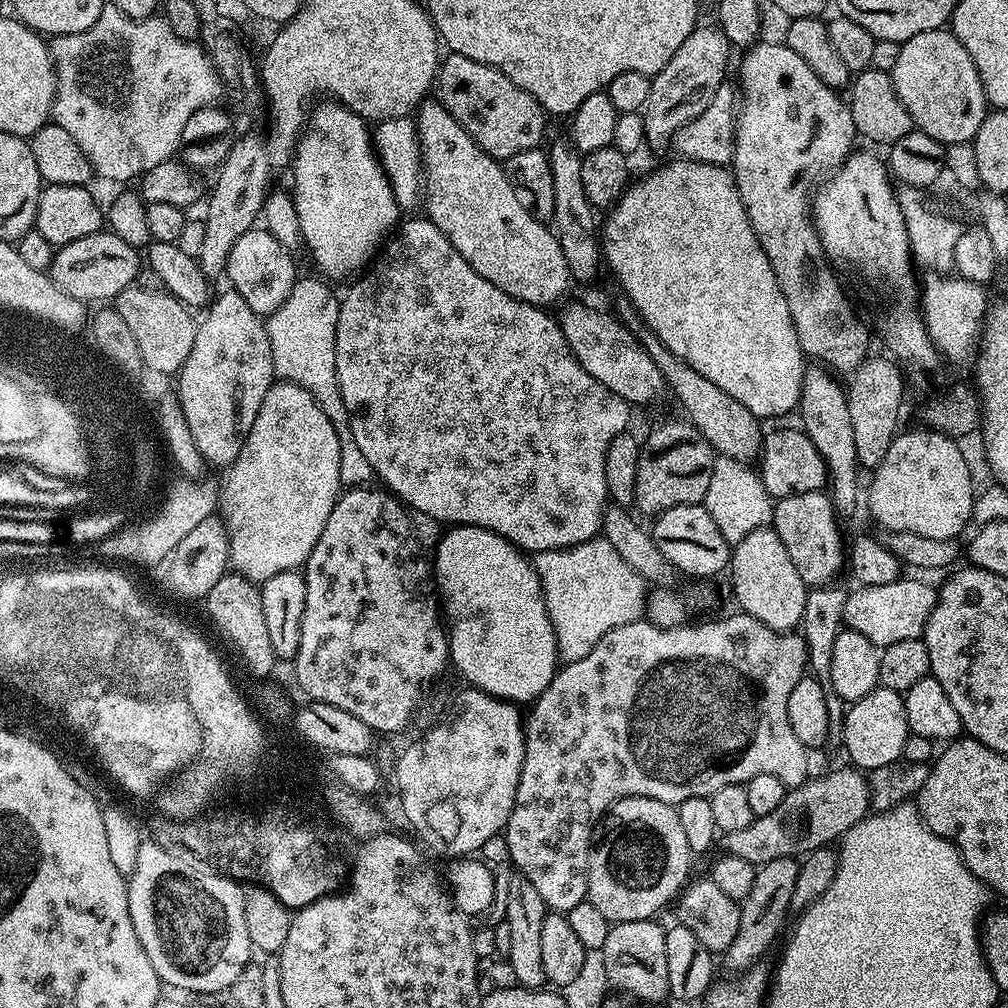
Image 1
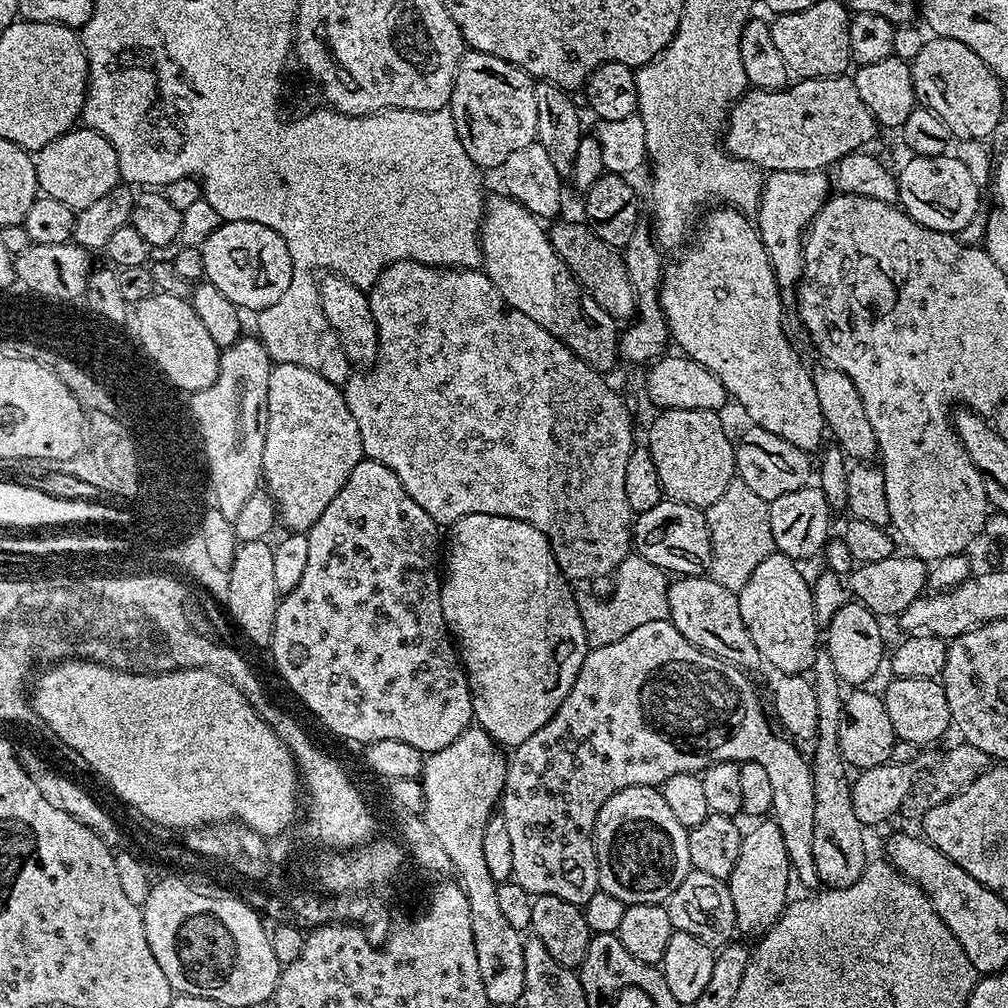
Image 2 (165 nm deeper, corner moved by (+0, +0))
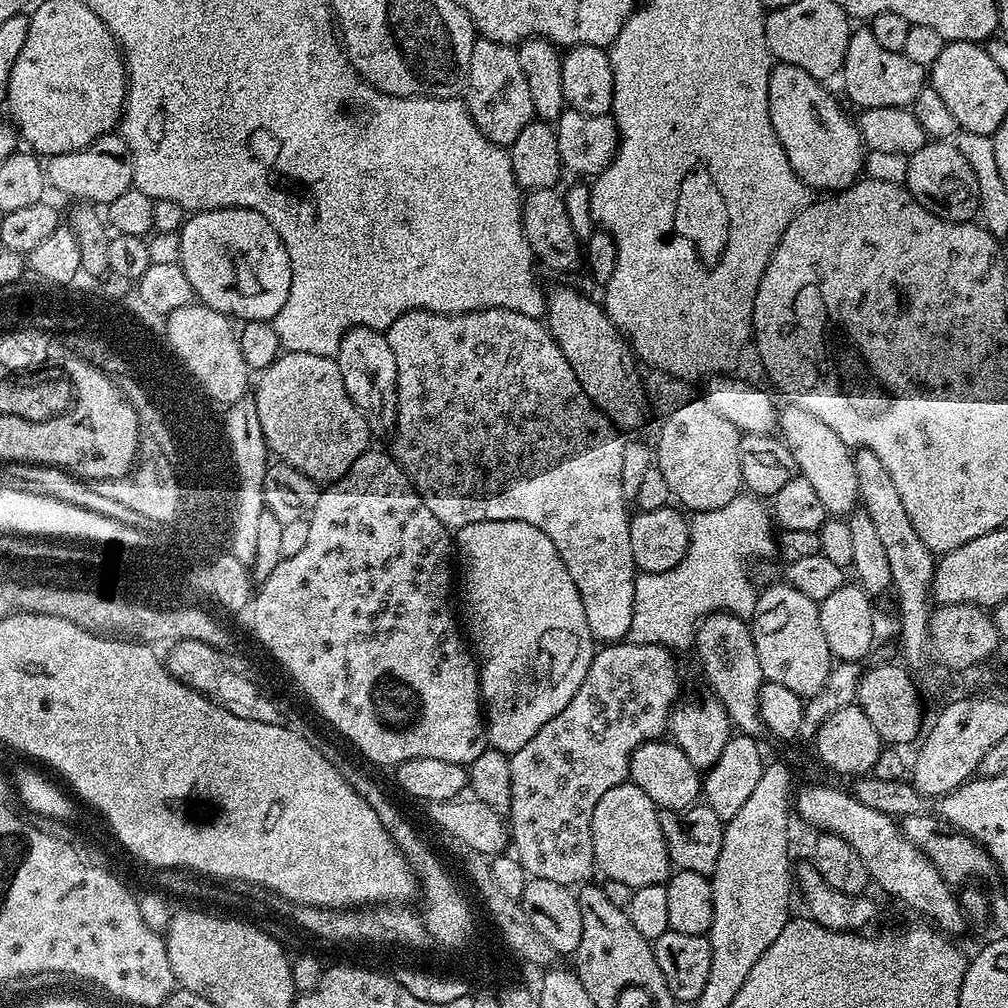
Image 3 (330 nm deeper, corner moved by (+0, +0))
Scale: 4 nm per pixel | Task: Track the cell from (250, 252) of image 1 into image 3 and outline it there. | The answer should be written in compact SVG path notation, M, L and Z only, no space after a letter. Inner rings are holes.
M245 208L193 212L181 226L179 240L178 263L199 303L240 322L271 322L282 310L292 285L290 254L286 254L282 238L262 214Z

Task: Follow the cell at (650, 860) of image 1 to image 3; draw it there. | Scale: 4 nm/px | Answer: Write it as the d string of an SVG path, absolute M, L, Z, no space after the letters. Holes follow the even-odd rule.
M625 782L606 790L602 798L598 798L598 806L594 806L594 818L592 819L592 845L594 846L594 858L596 868L604 871L607 879L614 882L626 882L626 886L632 889L642 886L654 886L664 884L670 875L670 861L666 842L662 838L662 826L660 825L660 812L654 801L638 785Z

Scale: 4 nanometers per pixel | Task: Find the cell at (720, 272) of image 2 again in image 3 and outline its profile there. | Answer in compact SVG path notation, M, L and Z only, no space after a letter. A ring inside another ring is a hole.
M789 406L789 408L781 407L778 412L778 432L782 437L783 443L787 444L794 454L794 462L799 475L804 476L806 482L810 482L810 486L814 486L818 499L822 501L822 506L826 506L829 514L851 513L857 507L860 498L858 474L854 474L853 449L844 444L842 438L838 438L838 434L834 434L834 430L830 430L830 426L826 426L826 422L814 418L814 414L810 414L804 408L795 406Z

